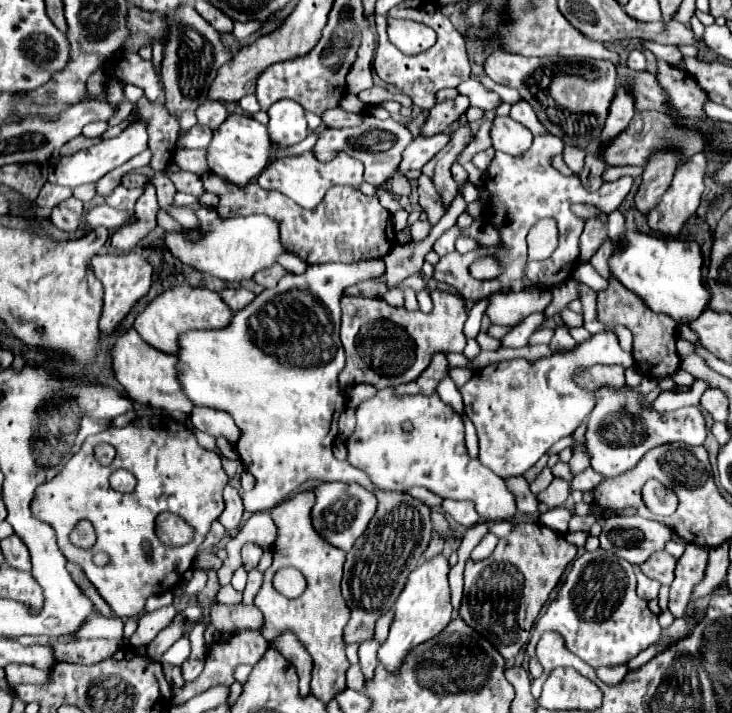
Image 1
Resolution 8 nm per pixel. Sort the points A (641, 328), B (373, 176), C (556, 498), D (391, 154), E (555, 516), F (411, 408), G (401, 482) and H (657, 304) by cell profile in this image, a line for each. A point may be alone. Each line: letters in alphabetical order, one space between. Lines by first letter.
A
B D
C
E
F G
H

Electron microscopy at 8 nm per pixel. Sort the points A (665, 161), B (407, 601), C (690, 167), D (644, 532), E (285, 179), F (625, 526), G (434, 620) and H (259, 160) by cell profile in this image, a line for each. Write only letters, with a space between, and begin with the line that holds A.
A
B G
C
D F
E
H

